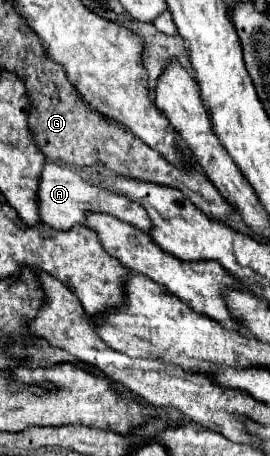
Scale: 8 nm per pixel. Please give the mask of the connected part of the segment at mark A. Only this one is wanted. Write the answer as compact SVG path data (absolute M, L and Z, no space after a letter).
M47 162L43 166L41 178L39 178L39 190L37 190L37 208L39 208L39 218L41 224L47 224L55 230L69 230L75 224L85 224L85 212L105 212L111 214L123 222L129 222L137 228L141 228L143 232L147 232L147 228L151 228L147 212L143 206L129 202L123 196L117 196L105 188L93 186L91 182L83 180L79 174L75 174L69 168L63 168L59 164Z

